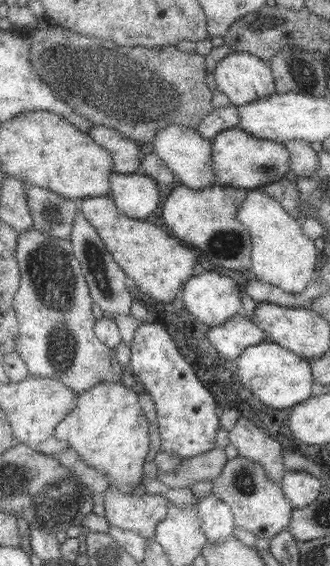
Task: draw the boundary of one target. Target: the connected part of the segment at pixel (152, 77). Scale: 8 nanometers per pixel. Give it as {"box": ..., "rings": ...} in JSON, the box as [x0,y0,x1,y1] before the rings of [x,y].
{"box":[29,26,217,143],"rings":[[[65,26],[57,29],[37,28],[29,41],[33,48],[33,61],[42,78],[45,78],[62,98],[80,114],[96,125],[122,131],[131,139],[153,143],[155,134],[170,125],[183,125],[197,129],[201,120],[217,109],[213,103],[213,90],[206,84],[209,72],[206,56],[197,52],[184,52],[181,47],[124,46],[113,40],[86,36]]]}

